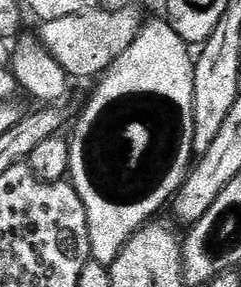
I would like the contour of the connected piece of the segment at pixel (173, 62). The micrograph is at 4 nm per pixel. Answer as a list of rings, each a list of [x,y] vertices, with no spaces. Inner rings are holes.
[[[160,19],[160,21],[145,20],[141,24],[134,43],[130,43],[130,47],[126,47],[126,51],[122,51],[122,55],[118,55],[118,59],[112,64],[112,68],[99,78],[98,84],[100,86],[93,91],[88,105],[80,113],[80,117],[74,127],[74,135],[70,137],[69,142],[71,147],[69,178],[70,183],[78,191],[79,198],[83,201],[83,206],[86,207],[87,233],[90,235],[91,260],[93,261],[110,267],[117,255],[120,254],[125,242],[153,218],[151,215],[156,214],[162,206],[165,208],[171,202],[177,190],[184,185],[184,181],[189,175],[194,161],[193,67],[195,65],[195,60],[190,53],[192,53],[191,48],[178,35],[178,31],[174,31],[174,27],[166,19]]]

